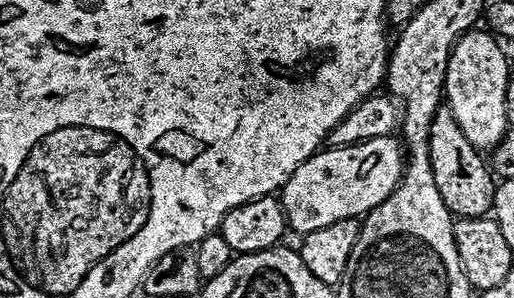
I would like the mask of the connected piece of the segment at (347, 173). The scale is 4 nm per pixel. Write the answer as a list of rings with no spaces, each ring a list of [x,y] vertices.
[[[396,136],[366,140],[356,146],[333,146],[317,150],[302,164],[298,164],[298,168],[294,168],[294,172],[278,191],[287,229],[297,230],[297,235],[303,236],[318,228],[326,228],[338,220],[359,219],[369,214],[374,208],[378,208],[378,204],[382,204],[382,200],[386,200],[386,196],[390,196],[390,192],[400,182],[405,161],[401,139]]]

